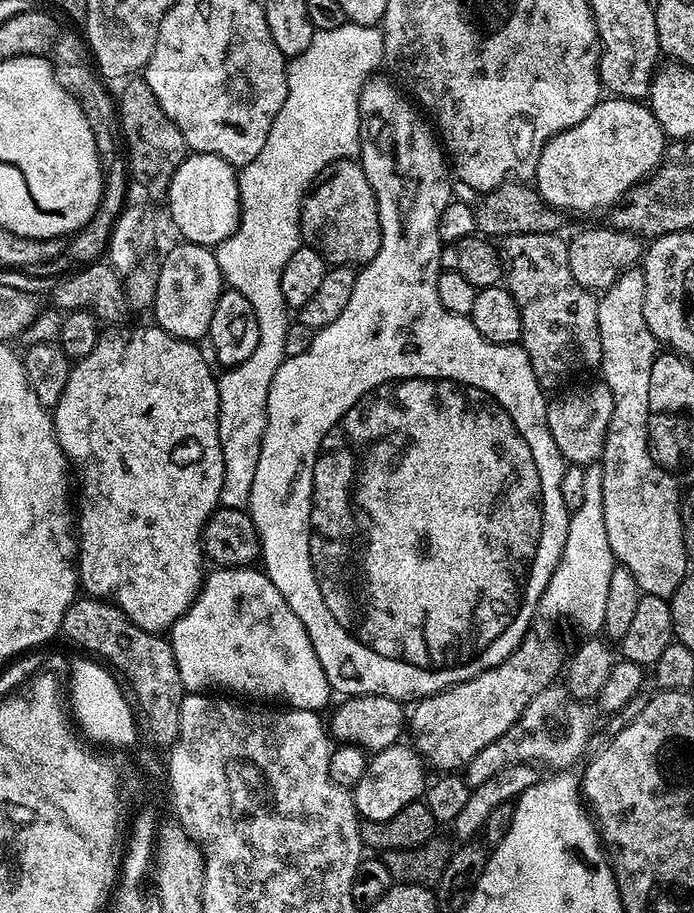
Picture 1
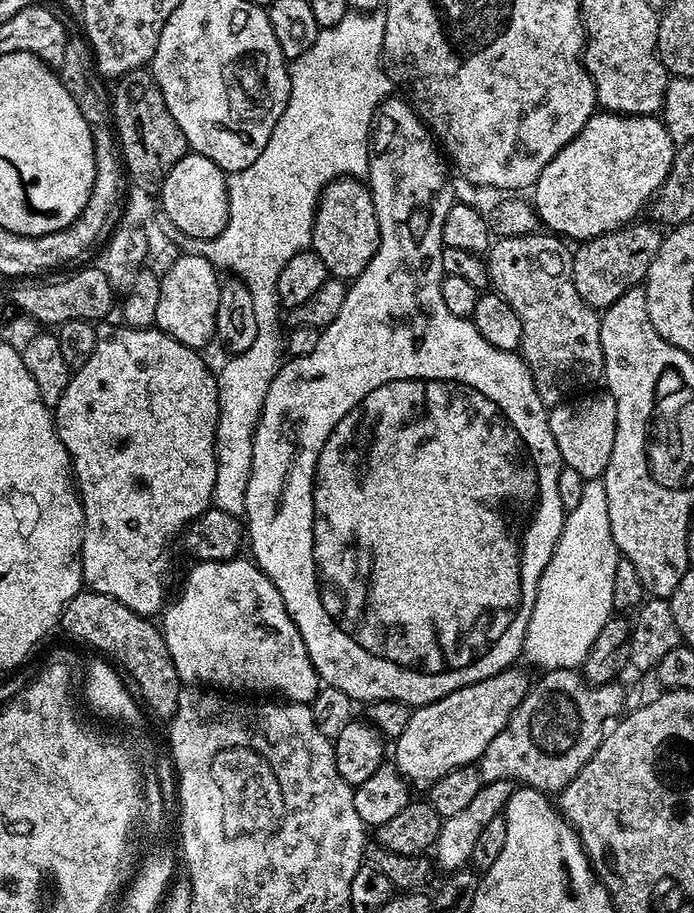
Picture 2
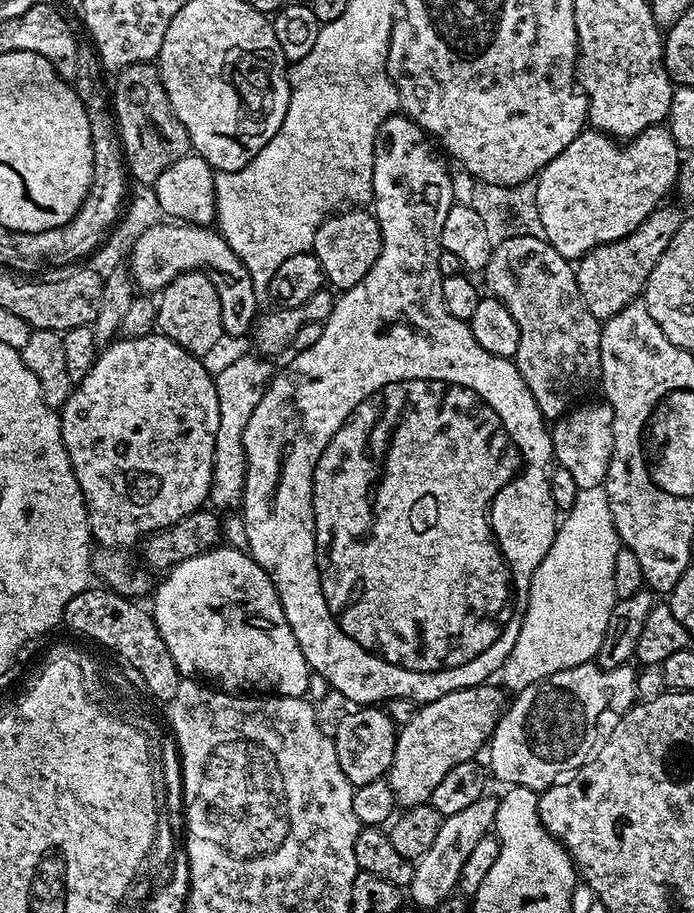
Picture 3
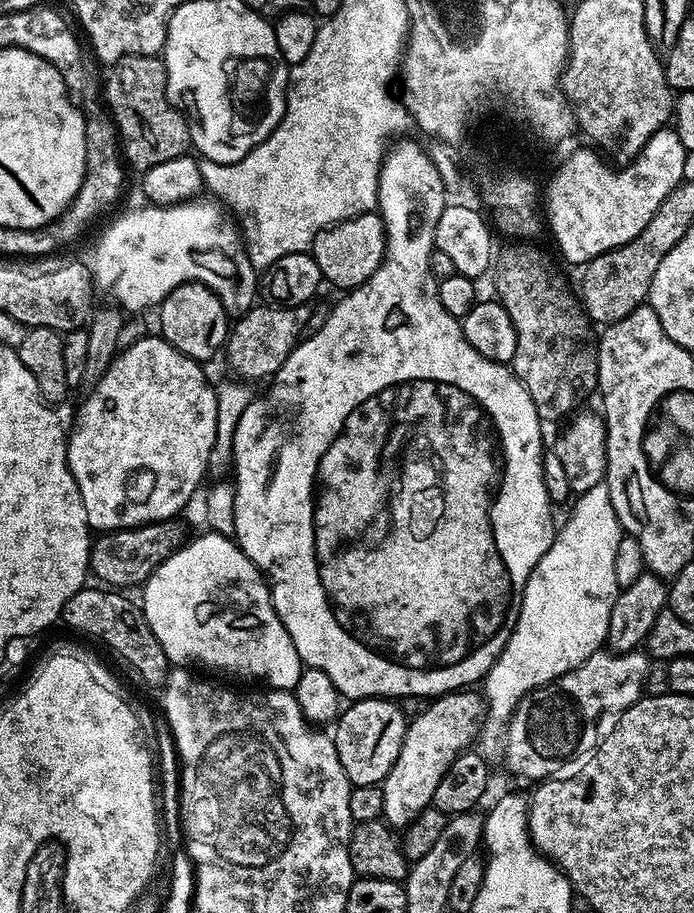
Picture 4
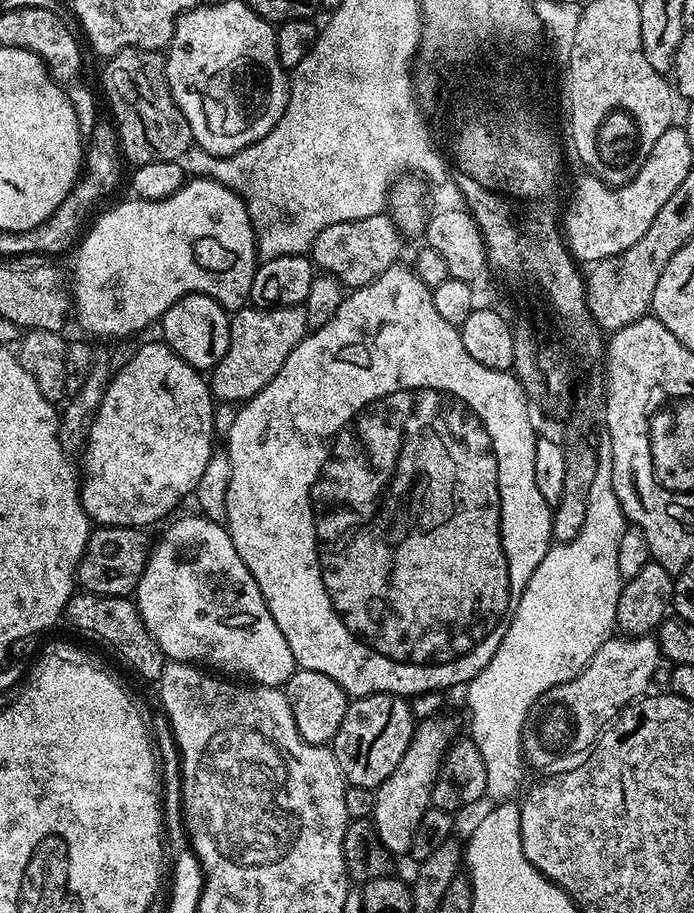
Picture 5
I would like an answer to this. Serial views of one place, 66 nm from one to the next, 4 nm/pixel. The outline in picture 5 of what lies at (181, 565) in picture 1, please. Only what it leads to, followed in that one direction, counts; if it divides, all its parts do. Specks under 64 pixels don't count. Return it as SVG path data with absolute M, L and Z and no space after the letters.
M163 342L157 344L141 343L134 354L134 358L126 363L122 369L118 370L108 381L108 389L102 398L102 406L98 406L98 414L88 431L88 443L85 444L82 453L84 459L84 476L82 472L82 483L80 484L80 500L84 503L84 510L88 513L89 521L100 526L109 528L139 528L143 529L144 524L152 524L155 520L160 520L163 516L171 517L176 507L184 499L191 497L198 486L198 478L202 478L202 470L206 470L206 462L210 462L214 451L212 436L214 437L214 397L209 381L204 380L199 371L190 367L174 350Z

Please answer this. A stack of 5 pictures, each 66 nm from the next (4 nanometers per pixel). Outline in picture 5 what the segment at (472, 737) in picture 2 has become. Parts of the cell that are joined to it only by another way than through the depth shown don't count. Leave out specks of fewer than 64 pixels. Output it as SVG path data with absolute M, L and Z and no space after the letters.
M443 715L433 716L429 720L421 720L416 725L410 738L410 746L406 746L406 754L402 754L402 762L375 789L376 801L371 814L372 825L376 827L382 846L393 854L407 853L414 842L414 830L418 830L418 822L422 822L422 814L432 802L432 787L438 778L440 763L444 760L449 744L454 739L452 724L443 720Z

